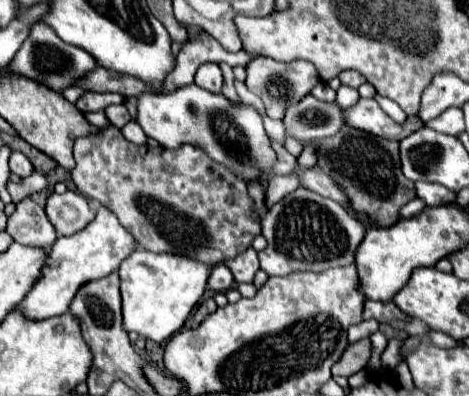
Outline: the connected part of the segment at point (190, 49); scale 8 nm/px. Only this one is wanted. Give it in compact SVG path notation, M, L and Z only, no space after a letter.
M202 33L196 39L188 39L186 47L180 49L180 53L176 57L174 71L170 71L170 79L166 79L166 83L162 87L162 93L170 93L178 87L192 85L198 67L202 63L208 63L208 61L212 61L212 63L226 61L228 65L236 67L236 65L248 65L252 61L252 57L246 55L244 51L228 53L228 51L222 49L222 45L216 39Z

